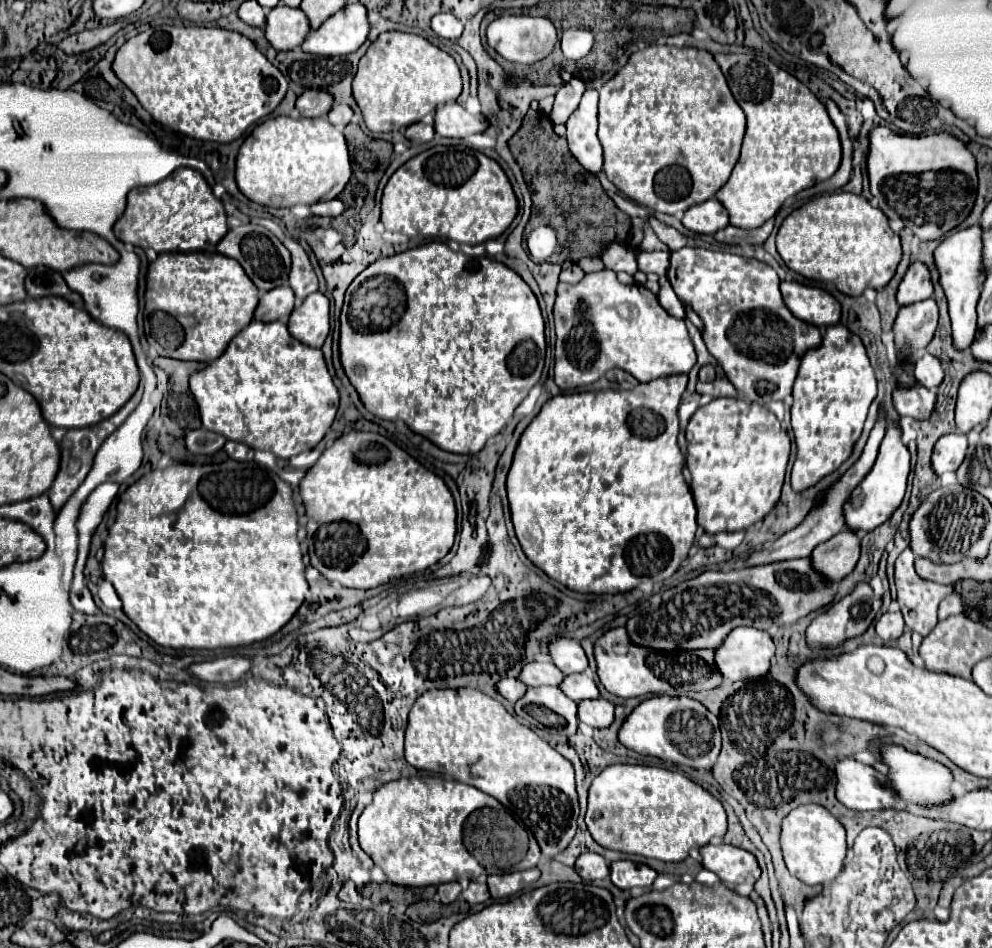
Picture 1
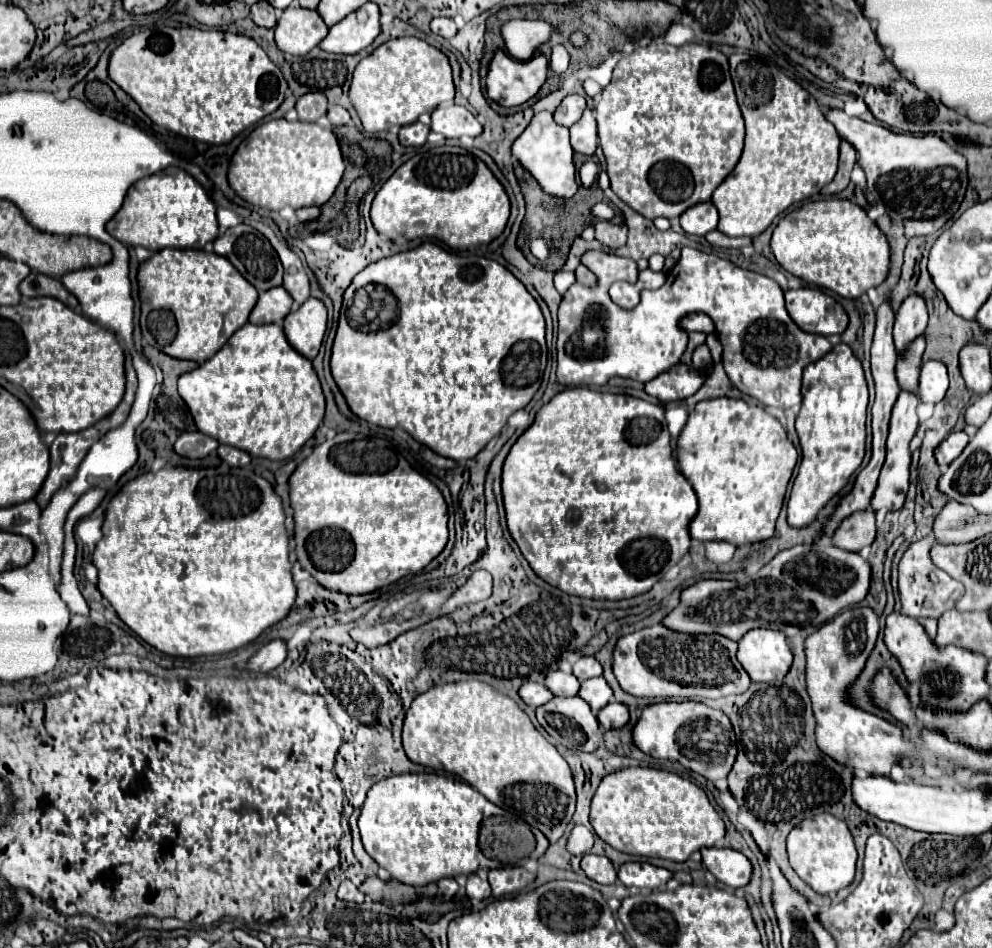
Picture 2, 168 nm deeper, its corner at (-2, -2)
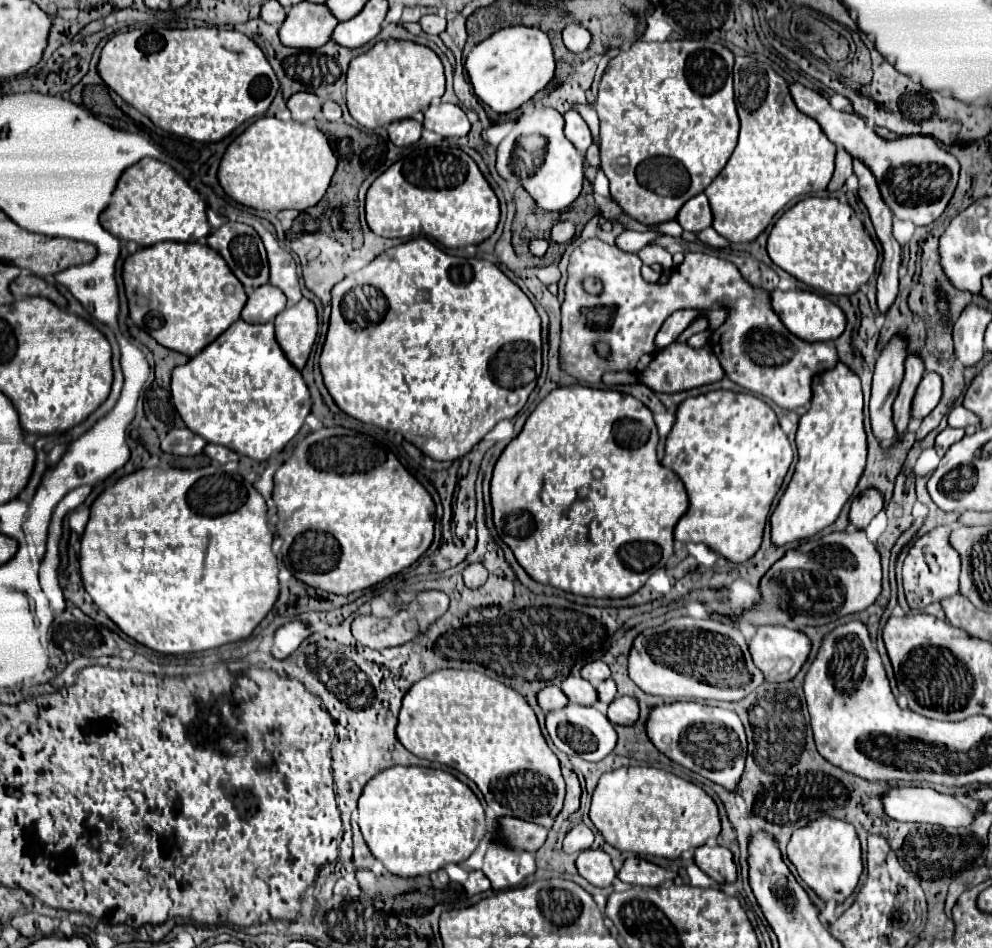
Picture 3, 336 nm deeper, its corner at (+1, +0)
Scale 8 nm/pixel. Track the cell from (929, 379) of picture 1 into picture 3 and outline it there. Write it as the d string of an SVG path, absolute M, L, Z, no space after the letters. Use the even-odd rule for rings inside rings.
M926 371L912 403L912 417L924 419L938 405L940 397L942 397L942 377L936 371Z

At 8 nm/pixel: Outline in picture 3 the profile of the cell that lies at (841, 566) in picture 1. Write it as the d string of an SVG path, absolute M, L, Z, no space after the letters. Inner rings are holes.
M866 489L860 497L852 501L850 513L848 513L848 523L854 525L856 529L866 529L868 523L876 517L876 513L884 507L884 499L876 489Z

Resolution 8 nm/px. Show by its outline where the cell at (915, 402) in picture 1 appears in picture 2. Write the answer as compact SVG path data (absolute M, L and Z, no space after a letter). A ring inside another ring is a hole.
M919 337L911 347L909 347L909 355L897 359L897 381L899 387L905 391L915 391L917 389L917 381L919 381L919 365L921 365L921 355L925 349L925 339Z

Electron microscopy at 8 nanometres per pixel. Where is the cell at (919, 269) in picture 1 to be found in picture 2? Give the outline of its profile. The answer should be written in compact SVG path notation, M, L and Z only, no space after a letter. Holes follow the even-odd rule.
M907 297L897 311L895 317L895 327L893 327L893 339L895 339L895 349L897 355L907 353L909 345L923 335L927 325L927 307L921 297Z

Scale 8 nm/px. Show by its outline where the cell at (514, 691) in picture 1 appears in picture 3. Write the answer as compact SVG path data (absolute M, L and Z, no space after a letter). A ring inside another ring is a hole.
M546 685L542 691L538 691L536 699L538 699L538 705L542 707L542 711L560 709L560 707L564 707L564 705L568 703L566 695L564 695L562 689L556 687L556 685Z

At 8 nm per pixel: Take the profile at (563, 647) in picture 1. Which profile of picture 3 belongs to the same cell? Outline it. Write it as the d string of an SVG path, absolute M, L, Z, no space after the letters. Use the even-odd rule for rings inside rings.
M592 661L592 663L586 663L586 665L582 667L580 675L582 675L586 681L590 681L592 685L598 685L600 681L604 681L604 679L610 677L610 669L608 669L608 665L602 663L602 661Z

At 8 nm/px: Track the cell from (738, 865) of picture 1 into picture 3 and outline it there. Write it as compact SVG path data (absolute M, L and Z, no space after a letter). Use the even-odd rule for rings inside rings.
M702 845L694 852L694 861L708 877L712 877L718 883L734 883L736 881L736 863L734 857L730 853L730 849L726 847L708 847Z

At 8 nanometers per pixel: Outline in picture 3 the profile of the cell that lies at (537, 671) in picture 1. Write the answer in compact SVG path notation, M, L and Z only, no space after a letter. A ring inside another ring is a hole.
M566 677L560 685L560 689L566 693L566 697L572 701L572 703L578 703L578 705L594 705L596 703L596 691L594 687L582 679L582 677Z

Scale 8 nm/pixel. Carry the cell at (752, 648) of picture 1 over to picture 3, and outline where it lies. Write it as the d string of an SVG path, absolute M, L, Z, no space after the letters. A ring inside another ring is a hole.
M764 625L758 627L756 635L748 643L748 651L752 655L754 665L764 673L766 681L772 683L782 683L794 679L794 675L800 671L804 665L808 653L810 653L810 641L806 639L804 633L788 627L774 627L774 625Z

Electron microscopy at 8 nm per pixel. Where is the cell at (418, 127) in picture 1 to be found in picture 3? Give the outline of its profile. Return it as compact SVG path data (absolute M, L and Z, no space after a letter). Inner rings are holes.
M402 119L402 121L394 121L388 127L388 135L390 141L398 147L408 147L412 143L416 143L422 135L422 123L414 121L414 119Z

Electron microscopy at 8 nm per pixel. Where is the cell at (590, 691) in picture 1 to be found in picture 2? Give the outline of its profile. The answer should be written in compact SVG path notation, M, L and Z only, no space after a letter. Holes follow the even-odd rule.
M595 677L595 679L587 679L587 681L581 683L579 697L585 699L591 705L593 713L597 713L611 701L613 691L611 691L609 683L603 677Z

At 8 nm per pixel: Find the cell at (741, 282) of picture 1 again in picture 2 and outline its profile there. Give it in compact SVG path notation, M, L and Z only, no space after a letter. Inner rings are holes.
M685 247L681 251L681 259L677 265L667 271L667 281L663 287L657 290L643 289L641 291L641 303L627 311L619 305L615 305L609 297L609 287L615 281L637 281L637 265L633 259L619 257L615 253L607 251L585 251L581 257L581 263L597 275L597 287L585 287L579 283L573 283L567 293L563 295L563 301L559 305L559 337L557 337L557 379L565 387L575 385L605 385L611 377L629 377L641 383L647 383L655 379L659 373L677 364L685 347L687 347L687 333L679 328L679 321L691 311L707 313L715 321L717 337L723 345L723 367L727 371L727 377L731 383L741 391L755 399L759 399L765 407L779 407L789 409L793 405L801 403L801 373L803 369L829 353L833 349L831 341L823 335L813 335L801 331L793 319L787 315L783 291L781 287L771 281L765 275L759 275L755 271L741 269L733 265L731 261L719 259L717 255L707 255L697 249Z

